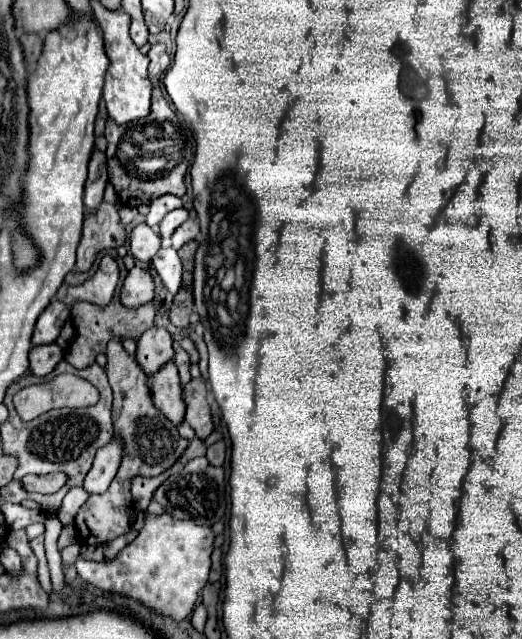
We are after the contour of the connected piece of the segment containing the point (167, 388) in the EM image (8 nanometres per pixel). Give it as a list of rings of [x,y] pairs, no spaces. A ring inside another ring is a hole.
[[[167,361],[157,373],[149,377],[149,389],[153,395],[155,407],[175,425],[179,425],[185,419],[185,401],[183,401],[183,389],[179,383],[179,373],[173,361]]]

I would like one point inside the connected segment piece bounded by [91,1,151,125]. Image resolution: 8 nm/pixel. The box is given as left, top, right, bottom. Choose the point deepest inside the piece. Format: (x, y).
(127, 92)

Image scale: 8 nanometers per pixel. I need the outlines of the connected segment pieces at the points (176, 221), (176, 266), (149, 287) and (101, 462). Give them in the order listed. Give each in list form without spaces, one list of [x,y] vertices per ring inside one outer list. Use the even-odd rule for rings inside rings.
[[[185,207],[167,213],[167,217],[165,217],[165,219],[161,221],[161,225],[159,225],[159,233],[161,233],[161,237],[163,237],[163,243],[169,245],[169,239],[171,239],[171,235],[173,235],[173,231],[175,231],[181,223],[185,223],[187,219],[189,219],[189,211],[187,211]]]
[[[163,247],[153,257],[151,265],[159,273],[159,277],[163,279],[163,285],[175,295],[181,289],[181,273],[183,273],[183,265],[181,265],[177,251],[173,247]]]
[[[133,267],[123,283],[121,301],[123,305],[139,307],[145,305],[147,301],[153,301],[153,293],[155,293],[155,283],[151,273],[143,267]]]
[[[113,437],[105,447],[97,451],[93,467],[85,477],[85,489],[89,493],[103,493],[119,469],[121,457],[123,457],[123,439]]]

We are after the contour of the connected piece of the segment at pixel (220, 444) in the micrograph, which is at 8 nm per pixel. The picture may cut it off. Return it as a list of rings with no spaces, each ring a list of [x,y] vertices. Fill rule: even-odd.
[[[217,441],[207,449],[207,459],[211,461],[211,465],[219,467],[219,465],[225,463],[225,449],[227,449],[225,441]]]

